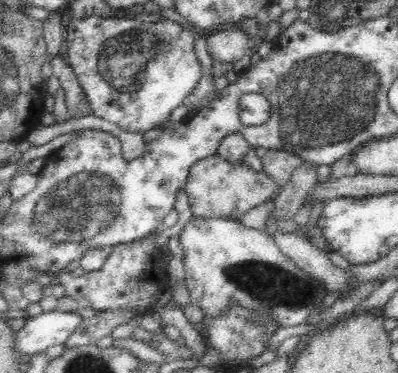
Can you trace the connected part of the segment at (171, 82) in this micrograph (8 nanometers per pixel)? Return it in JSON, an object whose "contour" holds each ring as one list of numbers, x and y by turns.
{"contour":[[83,16,65,18,64,29,63,54,86,96,88,115,106,119,124,131,144,133,164,124,172,110,182,105,186,96,192,93,202,76,193,33,190,27,184,29,176,21,164,19,145,23,116,16]]}

